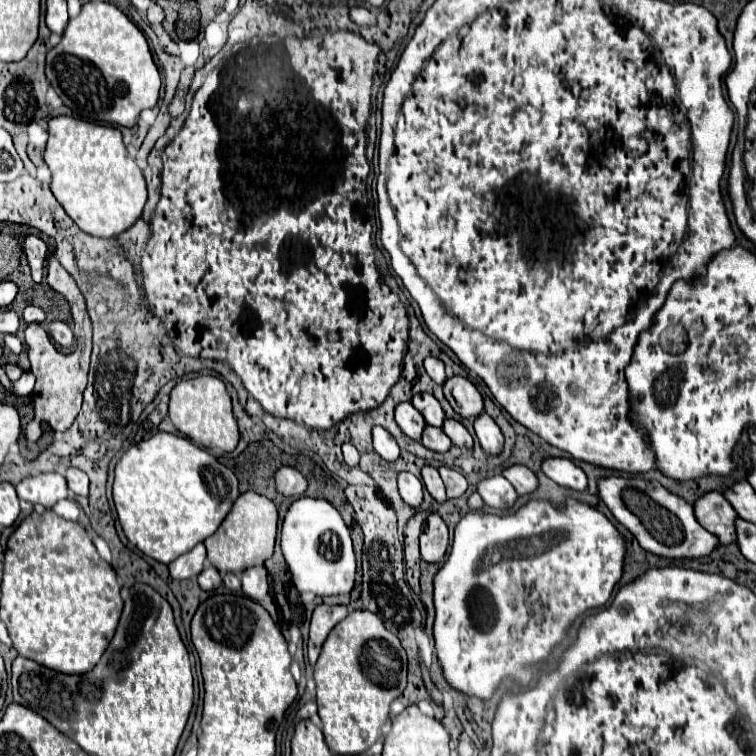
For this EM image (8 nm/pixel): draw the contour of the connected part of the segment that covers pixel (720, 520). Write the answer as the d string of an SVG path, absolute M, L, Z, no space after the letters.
M711 491L695 503L697 521L715 533L723 545L731 545L737 541L735 519L739 517L733 505L723 497L723 493Z

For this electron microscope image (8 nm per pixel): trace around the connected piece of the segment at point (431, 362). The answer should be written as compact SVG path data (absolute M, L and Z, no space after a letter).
M427 357L427 359L425 359L425 371L429 373L429 377L431 377L437 385L443 385L443 383L447 381L445 367L443 367L443 363L441 363L437 357Z

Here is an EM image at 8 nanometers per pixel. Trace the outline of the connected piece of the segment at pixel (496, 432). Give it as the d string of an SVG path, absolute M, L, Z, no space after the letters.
M481 413L475 419L475 433L485 453L499 455L503 451L503 433L499 425L487 413Z

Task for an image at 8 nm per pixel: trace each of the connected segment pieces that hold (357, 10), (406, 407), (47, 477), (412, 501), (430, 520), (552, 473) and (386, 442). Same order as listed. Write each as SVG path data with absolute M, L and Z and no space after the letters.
M353 7L351 9L351 21L357 23L359 27L367 27L367 25L375 25L377 19L371 11L367 11L365 7Z
M409 401L397 405L397 409L395 409L395 421L397 421L397 425L401 427L401 431L407 437L411 437L415 441L421 441L421 433L425 429L425 419L423 419L423 415Z
M41 473L35 477L25 477L17 485L19 499L29 503L39 503L43 507L53 507L57 501L65 499L69 493L65 477L59 473Z
M413 473L399 475L399 493L403 501L413 509L419 509L419 505L423 503L423 483Z
M431 513L423 525L423 531L421 531L421 557L423 557L423 561L439 563L445 557L447 545L449 545L447 525L437 513Z
M565 457L545 459L543 461L543 473L561 487L567 487L573 491L585 491L587 489L587 475L571 459L565 459Z
M373 427L373 447L385 461L395 461L399 457L399 445L393 435L383 427Z

